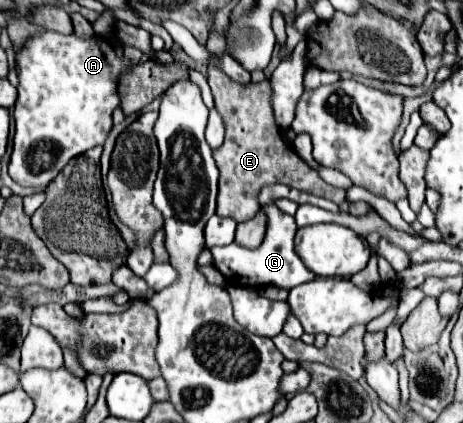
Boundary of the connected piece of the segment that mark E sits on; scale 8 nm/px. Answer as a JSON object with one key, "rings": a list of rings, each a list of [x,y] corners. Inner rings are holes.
{"rings":[[[207,66],[207,82],[215,98],[215,110],[225,122],[225,142],[213,152],[215,164],[219,168],[219,196],[217,196],[217,214],[223,218],[233,218],[243,222],[243,208],[255,200],[255,194],[261,186],[283,182],[291,188],[323,196],[335,204],[345,202],[345,190],[329,186],[321,176],[311,170],[295,150],[283,140],[281,130],[275,126],[273,110],[269,104],[269,80],[261,84],[241,86],[233,82],[219,66]]]}

